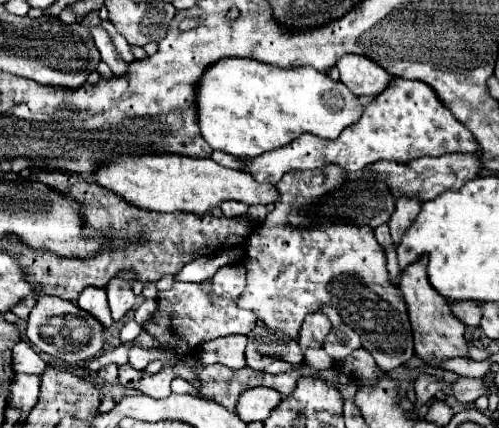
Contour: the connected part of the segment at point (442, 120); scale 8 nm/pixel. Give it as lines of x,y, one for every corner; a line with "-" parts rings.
393,77
387,89
365,107
359,125
345,129
339,139
319,141
319,137
305,133
283,149
263,153
263,157
245,159
245,167
241,171
253,175
253,179
259,183
275,185
289,171
321,169
331,163
341,165
343,169
359,171
377,161
405,163
423,155
437,157
445,153
477,153
478,150
479,144
471,131
455,121
449,109
443,109
443,105
439,105
439,99
429,85

